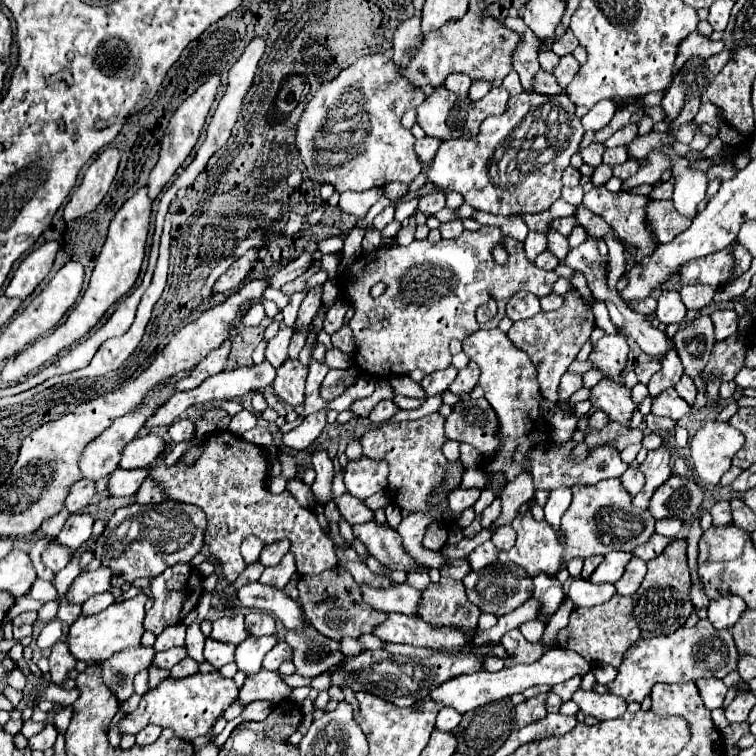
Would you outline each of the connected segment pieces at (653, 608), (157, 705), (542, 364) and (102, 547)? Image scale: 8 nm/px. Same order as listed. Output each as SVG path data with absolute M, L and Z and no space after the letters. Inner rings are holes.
M676 540L660 556L648 562L648 572L640 590L632 596L614 594L608 602L594 608L574 608L566 628L558 632L554 648L578 652L588 662L606 662L618 668L624 652L640 638L666 636L678 630L692 612L690 570L686 556L686 540Z
M198 672L186 678L164 678L156 688L148 690L142 696L140 706L132 714L124 716L118 722L118 730L120 734L138 734L148 724L158 724L162 728L174 730L178 738L192 742L196 736L202 736L212 728L218 716L222 716L222 712L236 700L236 696L238 688L234 680L224 678L220 672L212 674Z
M570 288L564 294L564 304L554 310L554 312L540 312L532 316L530 320L520 320L514 322L512 328L508 330L508 338L512 344L516 344L520 350L524 350L530 360L534 362L538 370L538 382L540 382L540 392L544 398L550 402L557 403L558 386L562 374L568 370L574 361L584 342L590 338L592 330L596 328L594 312L586 304L584 296L576 290Z
M172 500L148 506L130 504L118 508L108 520L102 536L94 544L94 558L112 570L112 586L122 586L136 578L154 578L174 564L190 562L204 546L204 530L206 516L198 506ZM110 548L116 550L116 554L110 556Z

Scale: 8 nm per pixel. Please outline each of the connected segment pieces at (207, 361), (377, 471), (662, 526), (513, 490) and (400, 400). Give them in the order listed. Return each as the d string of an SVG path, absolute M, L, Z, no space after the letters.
M226 340L220 348L212 350L212 352L204 358L204 362L200 362L200 364L194 368L194 372L192 372L188 378L184 378L184 380L180 382L180 386L176 386L176 388L178 388L178 390L192 390L192 388L200 386L208 376L214 376L214 374L222 372L224 366L226 366L228 354L230 354L230 340Z
M364 458L358 462L348 462L346 468L346 488L352 496L366 500L374 492L386 488L386 476L388 476L388 464L380 460Z
M664 518L656 522L656 532L662 536L676 536L682 528L682 522L678 518Z
M522 470L512 482L506 484L506 488L500 494L500 498L502 498L502 514L494 522L494 528L492 530L496 530L498 526L504 526L504 524L510 524L516 518L518 506L524 504L526 500L532 500L534 498L532 474L528 470Z
M396 394L394 402L396 402L400 408L404 408L404 410L410 410L410 408L420 408L420 406L424 404L424 400L420 400L420 398L408 398L408 396L400 396L400 394Z

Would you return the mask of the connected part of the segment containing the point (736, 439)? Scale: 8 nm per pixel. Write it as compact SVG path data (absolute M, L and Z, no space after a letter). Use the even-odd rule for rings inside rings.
M708 422L690 440L692 466L700 480L716 486L732 466L734 454L742 448L744 436L730 424Z

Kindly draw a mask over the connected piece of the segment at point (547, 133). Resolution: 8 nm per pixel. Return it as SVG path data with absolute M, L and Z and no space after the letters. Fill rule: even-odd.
M522 92L508 100L504 114L488 116L476 138L452 138L442 142L434 156L434 164L428 170L428 180L444 192L460 192L464 202L480 212L490 212L496 216L512 216L518 212L538 214L548 210L560 198L562 170L578 152L582 136L584 126L576 116L576 106L568 94L546 96L538 92Z

